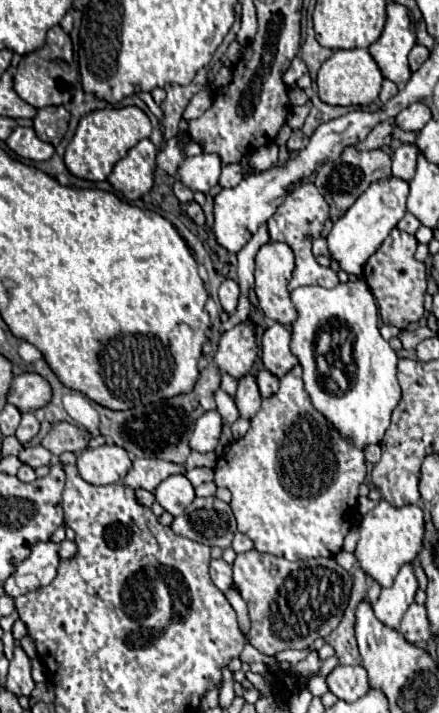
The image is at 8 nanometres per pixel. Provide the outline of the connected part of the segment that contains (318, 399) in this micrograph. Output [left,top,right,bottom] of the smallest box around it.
[291,280,401,448]

